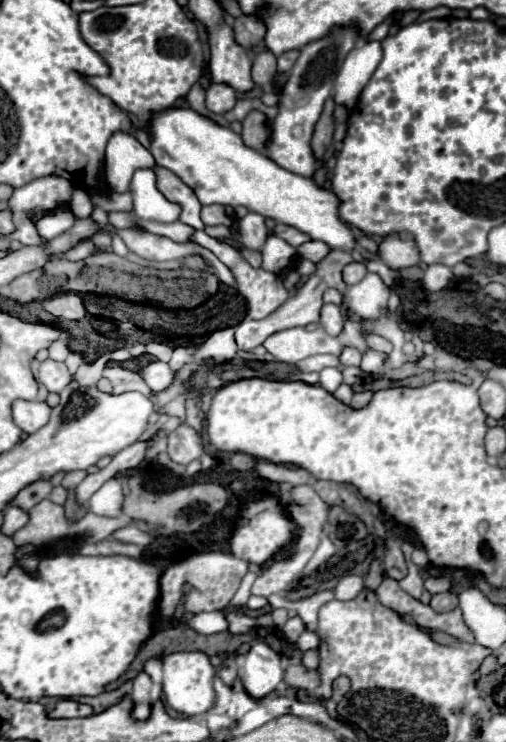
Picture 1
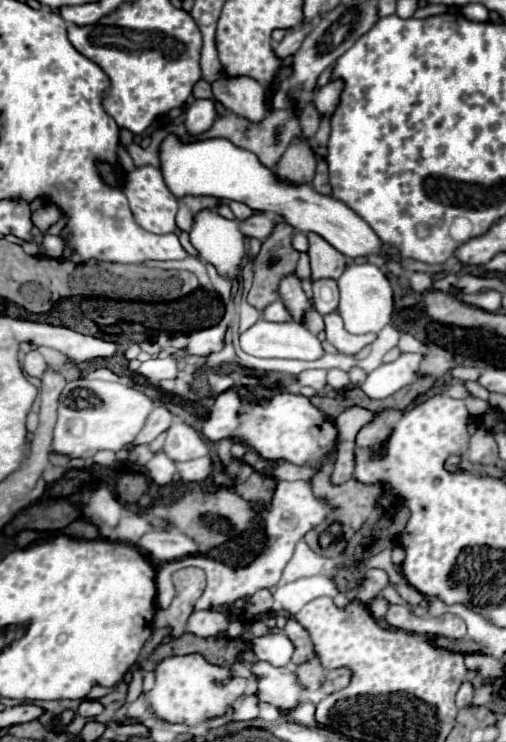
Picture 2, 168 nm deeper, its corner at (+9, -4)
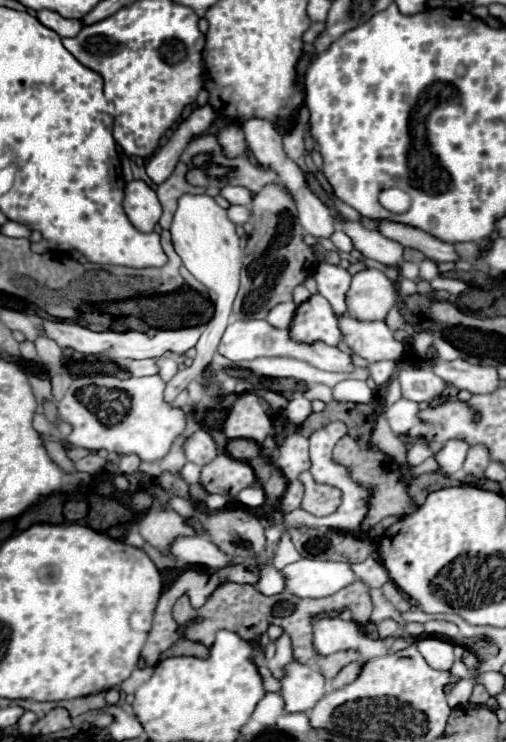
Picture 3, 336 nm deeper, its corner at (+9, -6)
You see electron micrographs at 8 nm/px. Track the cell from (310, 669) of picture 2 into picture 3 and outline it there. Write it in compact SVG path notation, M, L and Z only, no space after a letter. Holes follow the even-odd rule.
M346 650L346 652L336 652L330 656L316 656L316 666L322 670L326 678L334 678L346 664L358 660L360 654L356 650Z

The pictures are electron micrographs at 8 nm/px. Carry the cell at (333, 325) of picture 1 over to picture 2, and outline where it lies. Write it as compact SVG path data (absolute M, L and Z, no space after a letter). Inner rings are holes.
M330 312L324 316L324 332L326 332L326 340L340 352L346 352L346 354L356 354L360 352L366 344L370 344L376 334L362 334L362 336L356 336L356 334L350 334L344 330L342 326L342 318L338 312Z

